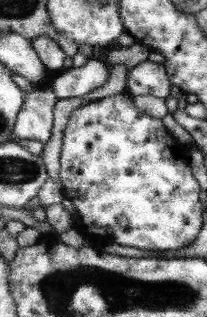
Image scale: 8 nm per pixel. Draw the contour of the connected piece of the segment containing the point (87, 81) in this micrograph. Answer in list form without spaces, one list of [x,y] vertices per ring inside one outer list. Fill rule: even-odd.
[[[94,57],[80,67],[70,67],[55,73],[49,84],[59,99],[76,98],[102,87],[108,82],[109,75],[110,68],[105,61]]]

